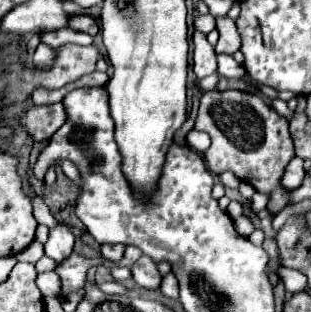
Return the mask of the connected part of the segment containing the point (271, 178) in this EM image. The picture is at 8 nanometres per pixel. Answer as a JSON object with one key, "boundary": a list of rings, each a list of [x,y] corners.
{"boundary":[[[213,90],[203,92],[199,112],[195,118],[195,130],[203,130],[211,136],[211,146],[205,152],[211,174],[233,172],[239,180],[251,184],[257,192],[269,192],[269,208],[275,212],[287,206],[287,190],[281,188],[279,180],[285,166],[293,158],[291,136],[287,120],[267,106],[259,96],[245,90]]]}

